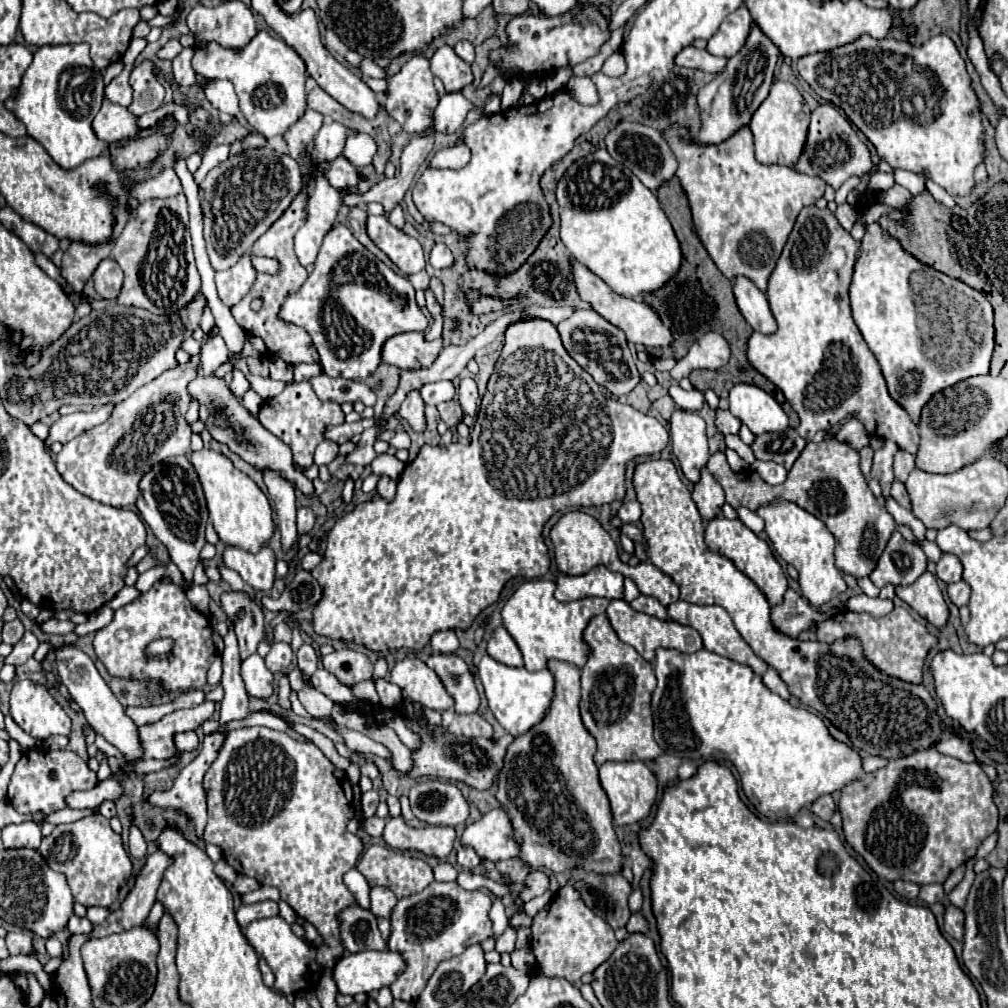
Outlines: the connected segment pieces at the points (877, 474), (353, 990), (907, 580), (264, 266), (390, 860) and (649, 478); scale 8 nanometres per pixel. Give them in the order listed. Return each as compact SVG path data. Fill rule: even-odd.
M886 441L886 445L874 453L874 463L872 463L872 469L870 469L870 477L880 483L884 495L890 493L890 487L894 483L892 459L894 459L896 451L898 451L898 447L892 441Z
M390 949L384 951L360 951L354 955L342 955L334 967L334 981L344 995L374 993L382 987L390 987L406 961L402 953Z
M894 531L876 569L870 573L870 579L878 587L884 587L886 583L912 585L926 571L926 563L924 551L906 541L900 531Z
M252 257L252 267L262 273L276 273L278 271L278 261L264 259L264 257Z
M380 845L368 847L360 855L360 861L356 863L356 869L366 877L370 887L388 887L398 899L420 893L424 887L428 887L434 881L432 869L430 869L430 865L426 861L416 859L416 857L406 857L406 855L398 853L398 851L392 851L388 847L380 847Z
M658 459L638 465L634 489L642 505L640 521L648 543L648 559L662 573L672 577L680 589L680 599L696 605L724 607L744 641L758 657L778 671L790 693L826 715L838 729L846 731L856 749L894 759L918 749L928 749L940 739L940 715L932 695L922 685L904 683L878 673L878 669L862 657L862 647L856 639L850 637L832 645L798 641L782 637L782 633L770 625L770 603L762 591L738 571L732 561L704 545L702 517L672 461Z

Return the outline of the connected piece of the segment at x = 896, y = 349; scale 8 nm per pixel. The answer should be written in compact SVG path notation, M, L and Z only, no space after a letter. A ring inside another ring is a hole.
M878 223L868 225L868 231L862 239L862 249L850 285L850 301L852 317L870 351L878 359L890 397L906 409L916 425L920 423L922 407L938 391L964 379L990 373L990 359L994 353L994 311L988 299L966 283L910 257L910 253L906 253L896 239L888 237ZM950 325L954 325L954 329L962 325L962 333L950 333Z

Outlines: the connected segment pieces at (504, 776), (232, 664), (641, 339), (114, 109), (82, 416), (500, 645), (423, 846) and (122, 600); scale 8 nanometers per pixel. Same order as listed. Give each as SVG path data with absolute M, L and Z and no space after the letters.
M550 661L550 671L556 679L556 697L544 721L522 737L516 737L508 747L504 769L498 775L496 799L512 819L516 839L520 841L520 859L532 869L546 867L552 873L562 873L580 867L600 875L614 875L622 871L624 855L614 831L610 801L600 785L598 767L594 763L596 739L588 733L580 719L580 671L578 667L562 661Z
M230 625L230 633L224 637L224 653L222 653L222 687L224 687L224 699L220 701L220 727L216 733L224 733L226 725L234 719L246 719L250 715L248 707L248 693L244 687L244 681L240 677L240 655L238 655L238 641L234 637L234 629Z
M574 261L574 281L578 285L578 295L590 303L590 307L600 313L606 321L610 321L612 325L620 327L630 343L642 343L646 347L668 347L674 341L672 331L662 323L660 315L644 301L634 301L628 297L622 297L618 293L614 293L598 275L594 275L588 267L584 267L582 263Z
M104 99L102 109L94 119L94 133L98 139L104 139L108 143L132 139L140 133L138 117L132 115L126 107Z
M102 405L98 409L92 409L90 413L72 413L60 417L52 427L50 427L50 437L46 439L46 447L50 447L54 441L68 443L74 437L82 435L84 431L104 423L112 415L114 405Z
M498 627L494 631L494 635L490 637L488 655L508 667L524 667L522 653L520 653L516 641L510 637L510 633L504 627Z
M394 817L386 821L382 837L388 847L396 847L400 851L420 851L424 855L444 859L454 845L454 827L414 829L408 827L402 817Z
M132 585L132 587L124 587L124 589L122 589L110 603L106 603L106 605L112 607L112 609L120 609L120 607L132 603L138 595L140 595L140 591L138 591L134 585Z

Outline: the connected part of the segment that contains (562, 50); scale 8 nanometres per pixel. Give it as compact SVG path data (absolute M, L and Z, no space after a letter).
M582 7L580 17L566 13L552 19L546 17L544 13L540 15L524 13L522 17L516 17L508 23L506 33L510 37L510 47L500 47L490 53L492 63L500 59L500 65L506 69L504 77L510 77L508 75L510 67L522 69L522 75L530 75L530 73L550 75L554 73L554 69L560 69L562 65L582 63L588 57L596 55L600 45L610 37L610 31L606 29L606 19L594 7Z

